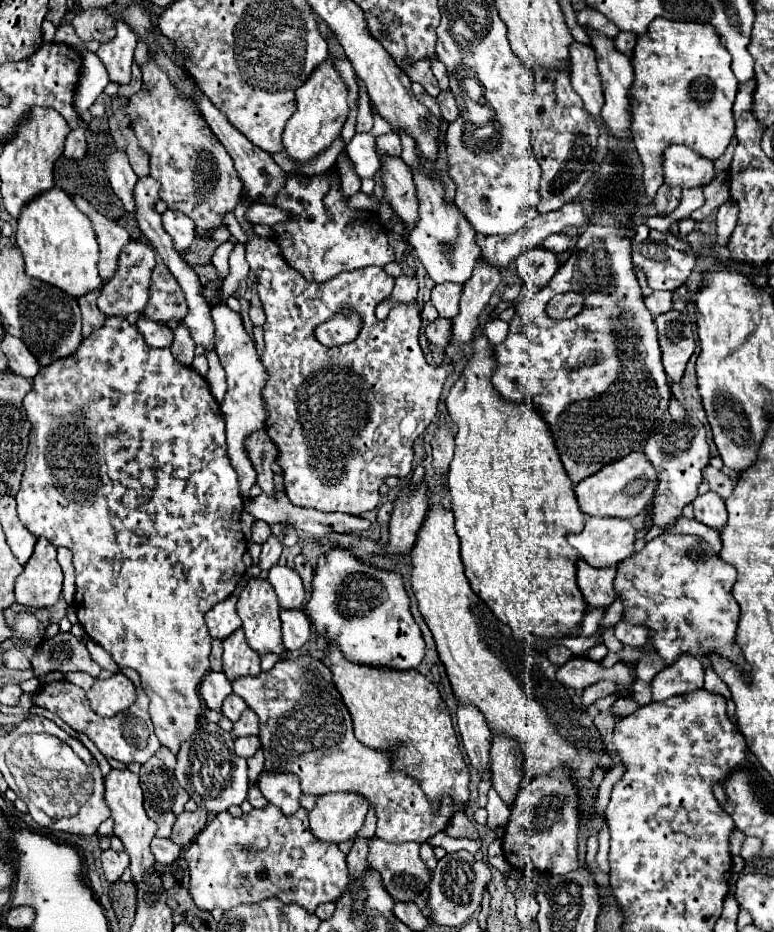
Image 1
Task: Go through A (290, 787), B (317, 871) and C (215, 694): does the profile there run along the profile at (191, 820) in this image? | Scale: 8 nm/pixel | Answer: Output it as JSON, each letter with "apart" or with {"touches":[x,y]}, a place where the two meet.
{"A":"apart","B":{"touches":[195,838]},"C":"apart"}

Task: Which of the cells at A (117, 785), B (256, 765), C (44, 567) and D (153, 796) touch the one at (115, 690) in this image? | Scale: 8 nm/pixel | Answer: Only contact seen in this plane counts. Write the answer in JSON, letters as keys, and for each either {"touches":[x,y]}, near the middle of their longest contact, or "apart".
{"A":"apart","B":"apart","C":"apart","D":"apart"}

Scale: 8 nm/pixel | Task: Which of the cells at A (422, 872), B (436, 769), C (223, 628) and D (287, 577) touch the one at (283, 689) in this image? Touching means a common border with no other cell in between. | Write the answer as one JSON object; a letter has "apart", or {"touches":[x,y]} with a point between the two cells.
{"A":{"touches":[396,842]},"B":{"touches":[412,775]},"C":"apart","D":"apart"}

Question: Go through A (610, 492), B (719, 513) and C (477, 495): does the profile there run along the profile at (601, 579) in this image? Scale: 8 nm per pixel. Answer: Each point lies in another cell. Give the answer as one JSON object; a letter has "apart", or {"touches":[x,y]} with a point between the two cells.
{"A":"apart","B":"apart","C":{"touches":[577,584]}}

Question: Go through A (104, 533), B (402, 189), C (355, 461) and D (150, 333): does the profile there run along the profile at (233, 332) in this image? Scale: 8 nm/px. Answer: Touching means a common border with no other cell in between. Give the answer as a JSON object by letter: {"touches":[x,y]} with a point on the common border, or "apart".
{"A":{"touches":[227,453]},"B":"apart","C":{"touches":[263,390]},"D":"apart"}

